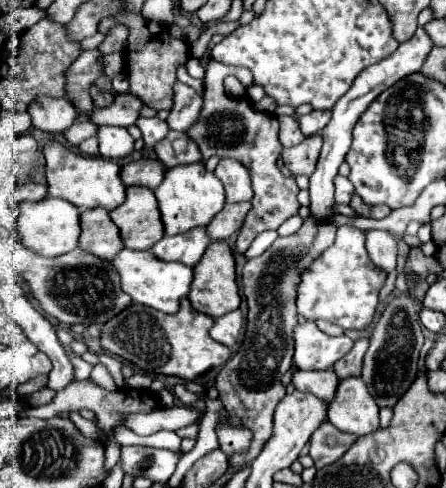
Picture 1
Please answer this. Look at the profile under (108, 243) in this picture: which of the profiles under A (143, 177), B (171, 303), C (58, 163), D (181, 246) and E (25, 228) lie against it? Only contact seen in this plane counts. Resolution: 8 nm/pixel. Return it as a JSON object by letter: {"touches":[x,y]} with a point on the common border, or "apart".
{"A":"apart","B":{"touches":[117,253]},"C":{"touches":[99,207]},"D":"apart","E":{"touches":[78,239]}}

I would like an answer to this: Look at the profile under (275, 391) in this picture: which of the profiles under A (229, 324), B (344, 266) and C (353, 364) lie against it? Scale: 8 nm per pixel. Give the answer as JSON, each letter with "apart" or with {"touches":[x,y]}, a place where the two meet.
{"A":{"touches":[243,328]},"B":{"touches":[308,266]},"C":"apart"}

